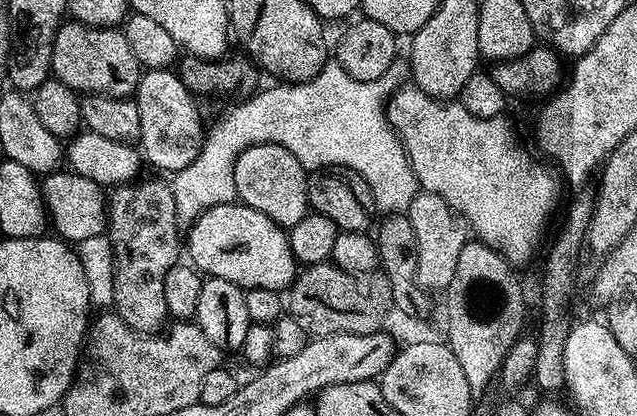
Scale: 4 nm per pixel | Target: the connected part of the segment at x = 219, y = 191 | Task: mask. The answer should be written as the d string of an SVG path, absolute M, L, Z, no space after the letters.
M398 58L393 61L393 65L387 70L387 74L383 74L383 78L372 80L371 82L359 82L355 78L351 78L347 74L347 70L343 70L343 66L336 62L327 62L323 66L323 70L313 80L308 80L306 84L290 84L288 82L274 83L274 88L268 86L262 87L253 93L252 96L242 99L214 128L208 129L205 141L201 147L199 158L195 158L195 162L191 162L191 166L183 166L183 170L172 173L171 187L175 194L175 210L177 211L177 219L182 225L188 226L199 218L199 214L203 214L211 206L219 206L220 204L234 203L237 191L235 190L235 162L239 158L239 154L243 154L243 150L247 150L252 144L281 144L287 150L291 150L291 154L295 154L295 158L299 158L299 162L306 170L316 170L318 168L346 168L355 174L359 174L359 178L363 178L363 182L367 182L367 186L373 195L373 203L376 211L381 214L405 214L408 213L411 202L417 197L419 185L415 174L411 170L411 162L405 153L405 147L401 144L401 138L393 130L393 125L385 116L385 106L390 96L402 87L407 80L407 64L404 59Z

